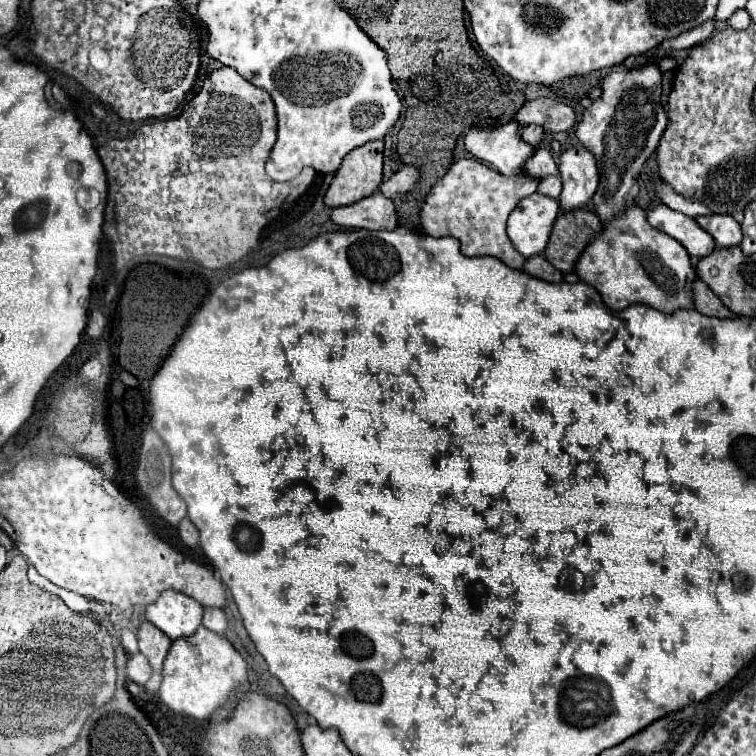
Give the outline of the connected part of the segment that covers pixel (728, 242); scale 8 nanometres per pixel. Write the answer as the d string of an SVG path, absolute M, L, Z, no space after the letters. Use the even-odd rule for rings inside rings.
M699 215L695 221L715 239L717 247L735 247L743 241L741 225L731 215Z

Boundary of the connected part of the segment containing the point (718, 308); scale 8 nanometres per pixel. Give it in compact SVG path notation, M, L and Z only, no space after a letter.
M697 279L695 281L695 309L703 315L709 315L709 317L729 317L729 319L735 319L739 317L737 313L731 313L731 309L727 309L719 297L715 297L715 293L711 293L711 289L701 281Z

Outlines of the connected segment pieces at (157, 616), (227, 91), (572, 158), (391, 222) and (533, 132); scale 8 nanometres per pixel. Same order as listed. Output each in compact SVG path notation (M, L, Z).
M165 591L145 611L147 619L167 637L181 639L195 633L203 621L203 607L179 591Z
M221 67L221 69L213 71L203 81L201 89L185 105L185 109L181 111L179 117L173 117L169 121L155 121L153 125L141 125L135 131L133 137L129 137L129 139L113 139L107 145L103 145L99 149L99 155L103 159L103 165L107 169L107 179L109 179L109 199L107 199L107 207L105 207L103 233L105 233L105 239L111 243L111 253L113 253L113 259L115 259L115 265L117 265L115 269L125 267L127 261L131 261L133 257L141 257L141 255L161 255L161 257L171 257L171 259L179 259L179 261L191 261L191 263L197 263L197 265L207 267L207 269L221 269L221 267L233 265L243 255L247 255L251 249L255 249L257 243L259 243L263 227L269 223L269 213L275 211L275 209L279 209L293 193L301 195L311 185L311 181L315 177L315 169L313 169L311 175L299 177L299 179L293 179L293 181L287 181L287 183L277 183L271 177L267 177L267 173L265 173L265 161L267 161L269 151L273 149L276 139L277 115L275 105L271 101L269 93L263 91L263 89L259 89L259 87L255 87L255 85L251 85L249 81L245 81L231 67Z
M571 147L559 157L563 191L559 205L563 211L587 207L599 185L599 173L593 155L585 147Z
M373 193L353 205L333 209L331 219L343 227L363 227L373 231L393 231L399 227L399 213L395 203L381 193Z
M525 125L525 127L521 129L521 137L523 137L529 145L537 147L537 145L541 143L541 139L543 139L543 127L539 127L539 125Z

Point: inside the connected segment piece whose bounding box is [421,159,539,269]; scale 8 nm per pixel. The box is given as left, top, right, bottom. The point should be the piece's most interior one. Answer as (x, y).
(472, 202)

